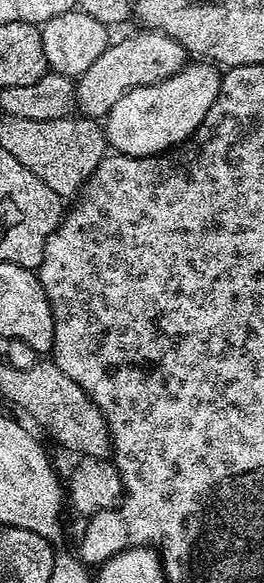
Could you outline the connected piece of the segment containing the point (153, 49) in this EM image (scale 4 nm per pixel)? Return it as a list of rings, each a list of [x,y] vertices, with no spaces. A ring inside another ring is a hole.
[[[137,32],[131,37],[124,38],[123,41],[115,40],[104,51],[104,55],[96,59],[96,63],[92,63],[92,67],[88,67],[88,71],[84,71],[82,76],[77,78],[74,100],[81,116],[105,118],[112,111],[114,104],[128,91],[160,83],[186,68],[188,52],[176,38],[169,37],[166,33]]]

